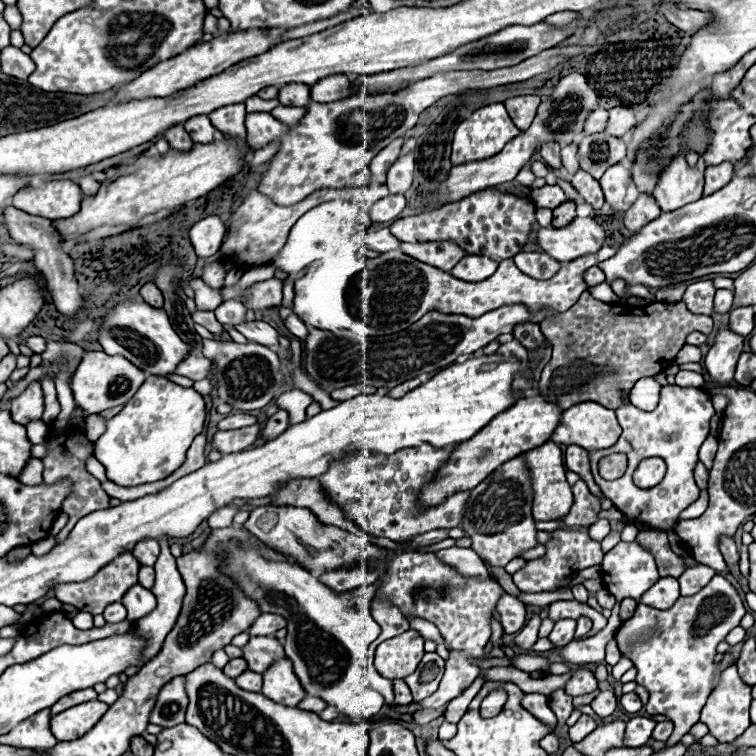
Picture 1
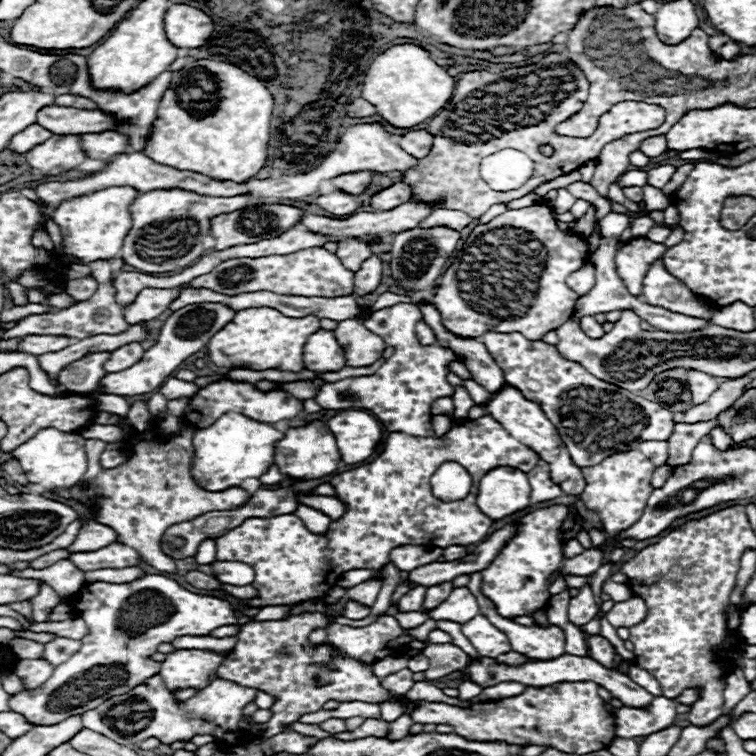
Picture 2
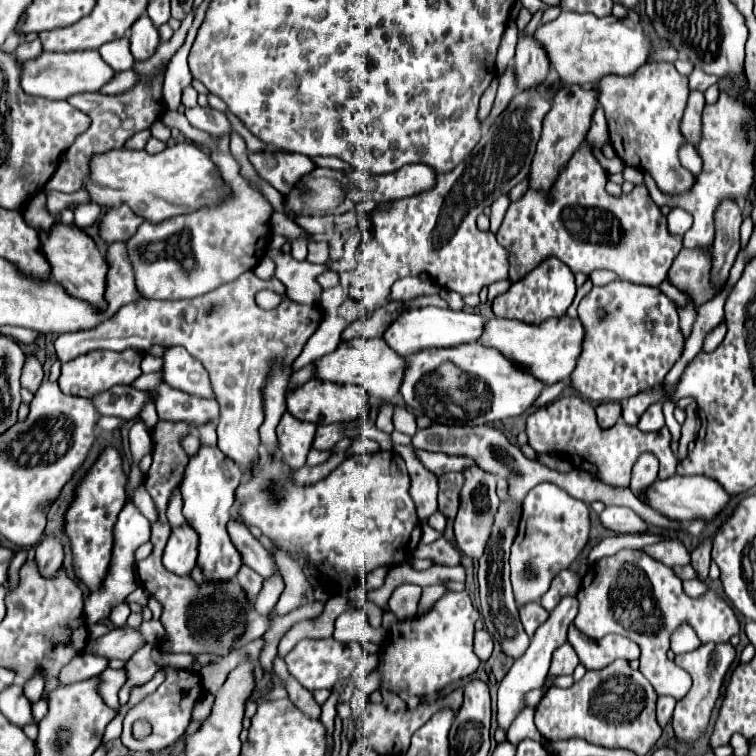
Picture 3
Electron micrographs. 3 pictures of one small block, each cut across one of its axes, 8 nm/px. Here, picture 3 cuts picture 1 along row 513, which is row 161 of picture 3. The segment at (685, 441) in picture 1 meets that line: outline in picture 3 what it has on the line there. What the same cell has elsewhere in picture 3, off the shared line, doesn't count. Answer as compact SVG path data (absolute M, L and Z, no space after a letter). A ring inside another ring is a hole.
M648 62L644 64L632 78L620 78L620 76L604 76L594 90L598 92L598 102L606 112L606 122L608 122L608 132L610 132L610 142L616 150L616 156L632 168L644 170L648 172L654 180L656 186L664 192L664 194L682 194L688 192L692 188L694 182L694 174L690 170L686 170L680 164L678 152L680 148L686 144L686 138L680 130L682 124L682 116L686 110L686 102L688 102L688 78L678 74L678 70L674 68L674 64L670 62Z

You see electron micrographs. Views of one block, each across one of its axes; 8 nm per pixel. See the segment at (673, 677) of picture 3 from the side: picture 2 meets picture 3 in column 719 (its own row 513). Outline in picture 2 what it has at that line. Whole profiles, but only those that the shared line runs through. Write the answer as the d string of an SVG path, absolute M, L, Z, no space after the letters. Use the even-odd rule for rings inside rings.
M638 450L630 452L618 452L606 460L602 460L596 466L586 466L582 468L582 476L586 480L586 488L580 494L580 500L588 510L594 510L600 520L602 528L606 530L608 536L612 536L616 530L622 530L630 524L634 524L640 516L642 510L646 508L646 502L652 494L652 474L656 466L646 460L646 456Z

